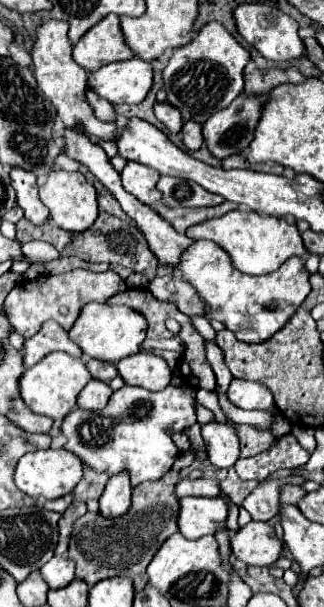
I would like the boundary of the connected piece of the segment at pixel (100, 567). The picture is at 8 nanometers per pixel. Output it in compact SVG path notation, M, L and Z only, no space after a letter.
M169 471L157 481L141 483L137 489L133 489L131 511L119 519L105 519L101 513L85 513L79 517L73 525L67 553L67 557L77 565L75 577L93 587L101 579L125 575L133 579L135 591L141 591L147 585L145 569L157 553L157 547L161 547L161 543L177 531L177 527L171 531L171 519L177 519L177 497L173 495L177 479L179 473Z

